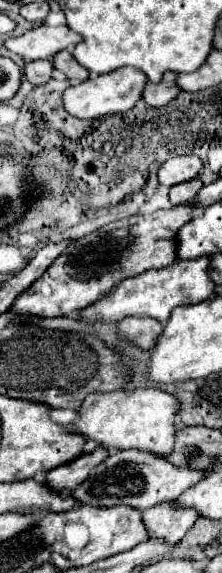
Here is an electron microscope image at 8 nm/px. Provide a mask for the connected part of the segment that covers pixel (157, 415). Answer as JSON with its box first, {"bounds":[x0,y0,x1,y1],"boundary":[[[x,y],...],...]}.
{"bounds":[75,388,181,456],"boundary":[[[135,388],[117,392],[91,392],[79,408],[81,418],[75,422],[79,434],[107,448],[139,448],[167,456],[175,444],[175,414],[181,402],[177,396],[159,388]]]}

